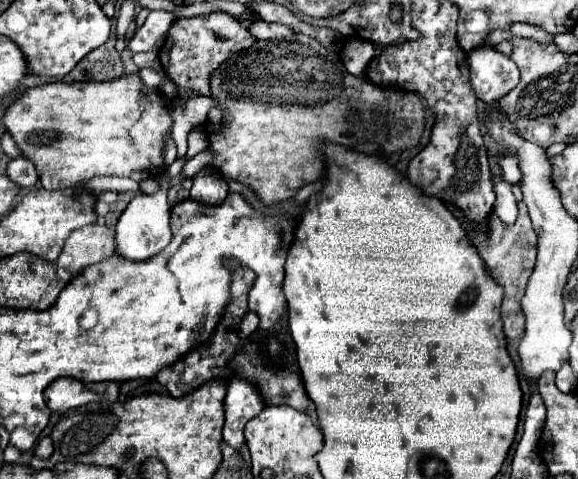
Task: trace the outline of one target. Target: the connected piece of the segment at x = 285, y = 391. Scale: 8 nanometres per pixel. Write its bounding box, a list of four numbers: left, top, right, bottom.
[160,258,308,412]

